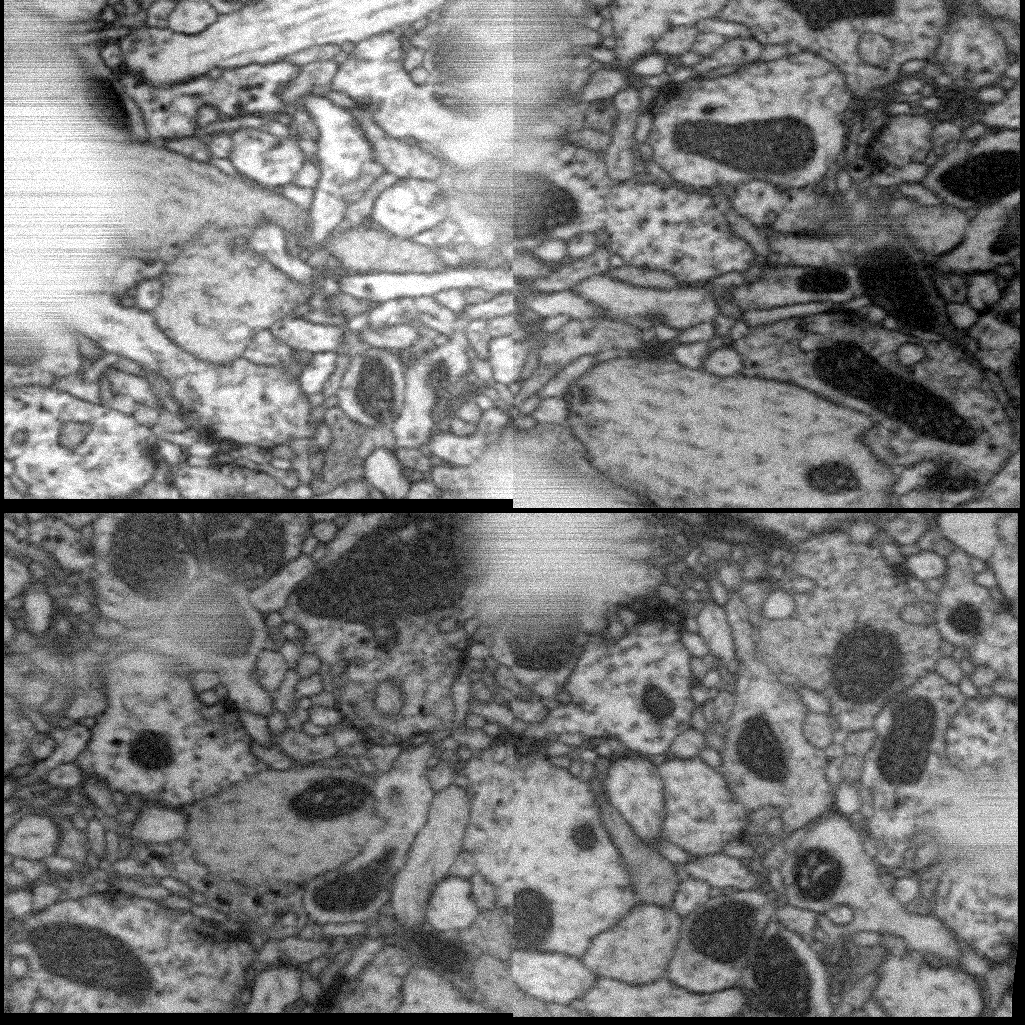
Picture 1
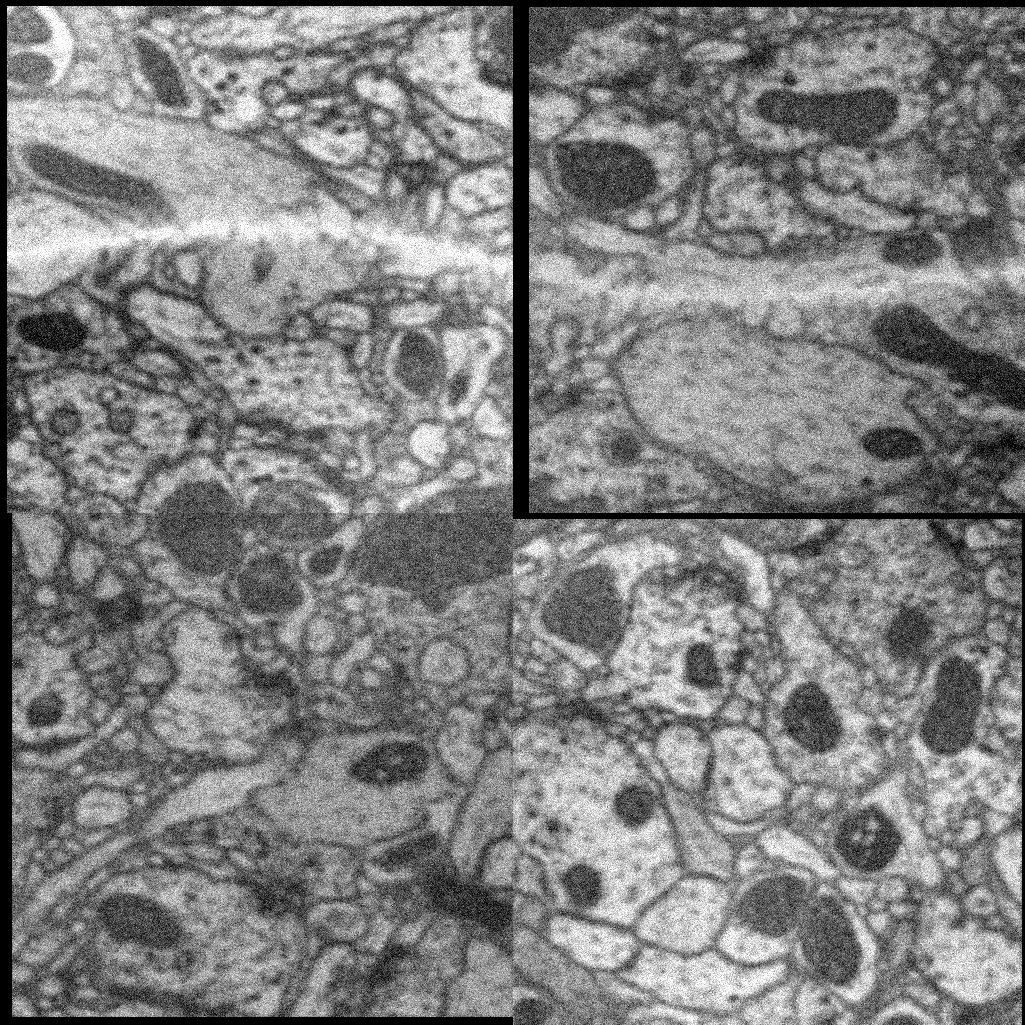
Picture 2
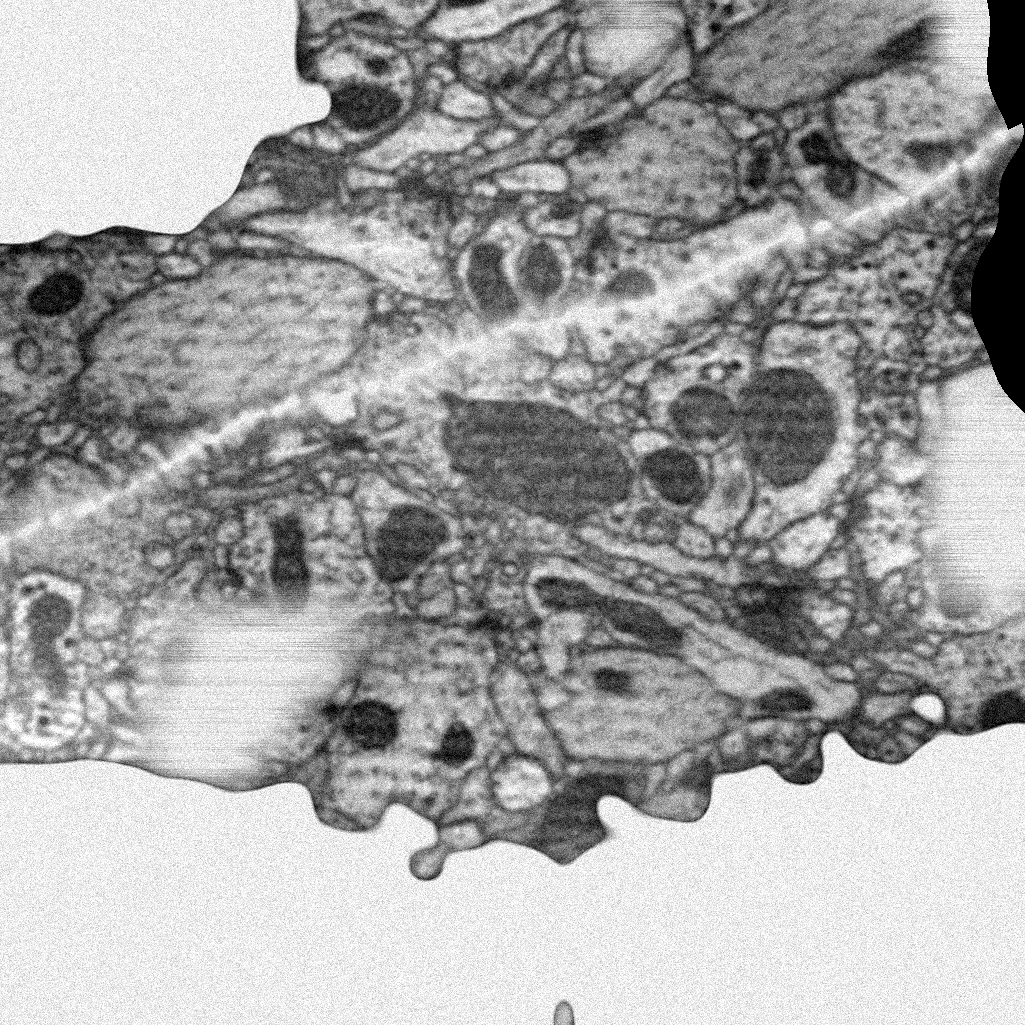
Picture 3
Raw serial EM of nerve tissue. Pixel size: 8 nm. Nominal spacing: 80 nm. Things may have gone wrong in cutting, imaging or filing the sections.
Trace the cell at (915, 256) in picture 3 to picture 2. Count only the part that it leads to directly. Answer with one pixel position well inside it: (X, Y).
(64, 403)

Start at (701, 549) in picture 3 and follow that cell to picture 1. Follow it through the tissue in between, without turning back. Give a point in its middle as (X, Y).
(270, 671)

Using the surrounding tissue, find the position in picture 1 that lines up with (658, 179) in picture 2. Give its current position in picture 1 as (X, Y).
(570, 208)

